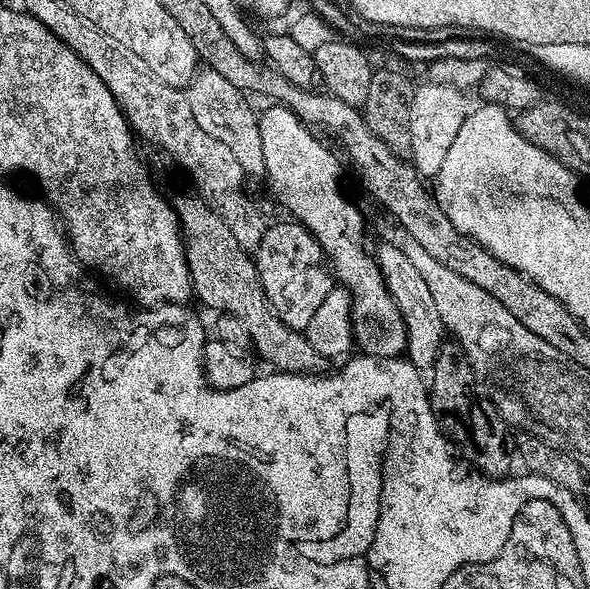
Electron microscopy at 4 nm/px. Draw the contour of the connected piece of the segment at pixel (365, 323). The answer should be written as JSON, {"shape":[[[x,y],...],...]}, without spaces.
{"shape":[[[278,103],[272,104],[272,109],[262,110],[259,119],[259,130],[261,131],[261,148],[265,151],[265,180],[271,184],[271,189],[275,192],[275,197],[288,209],[290,216],[294,220],[298,221],[300,225],[303,225],[313,236],[317,239],[317,243],[323,248],[323,256],[329,262],[330,268],[333,270],[334,276],[337,278],[338,284],[342,288],[346,289],[351,295],[351,336],[353,338],[354,344],[357,346],[358,352],[360,354],[366,355],[368,357],[374,357],[376,359],[395,359],[400,355],[406,354],[407,352],[407,323],[405,320],[404,310],[399,310],[399,305],[395,302],[395,297],[393,294],[387,290],[387,285],[383,282],[383,273],[379,270],[379,265],[374,261],[373,258],[367,254],[367,249],[365,246],[359,242],[359,237],[355,233],[359,233],[363,229],[363,217],[359,214],[359,209],[354,205],[353,202],[347,201],[347,197],[343,194],[343,189],[339,186],[339,161],[314,137],[312,130],[308,128],[304,122],[300,121],[298,115],[287,108],[286,105],[280,105]]]}

